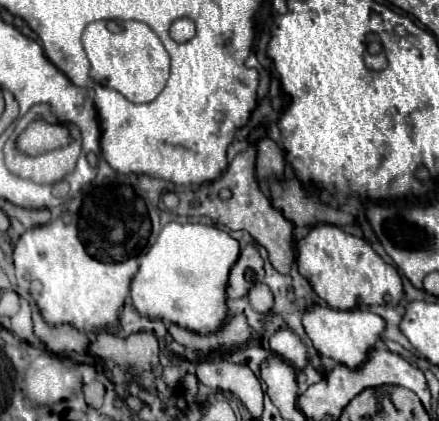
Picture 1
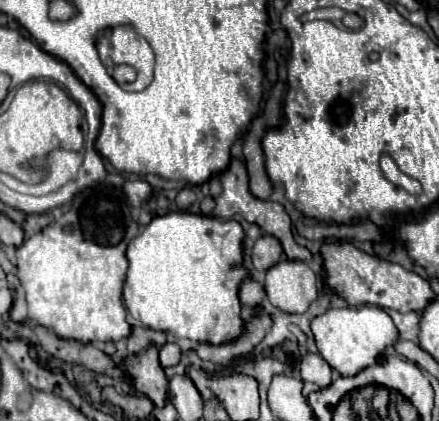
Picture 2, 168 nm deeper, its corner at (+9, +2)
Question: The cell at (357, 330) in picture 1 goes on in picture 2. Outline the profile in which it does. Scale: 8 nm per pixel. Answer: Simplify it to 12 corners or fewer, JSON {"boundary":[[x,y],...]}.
{"boundary":[[372,305],[312,321],[318,353],[340,375],[378,363],[400,337]]}

